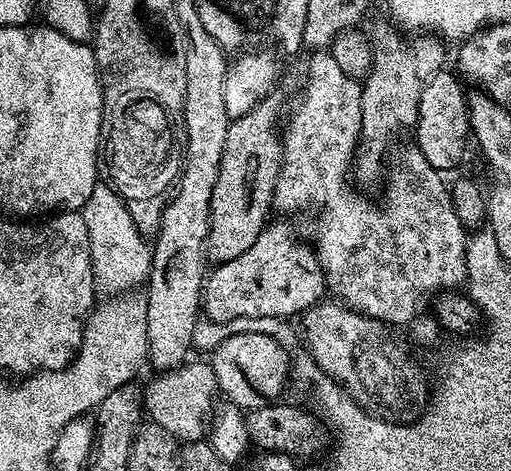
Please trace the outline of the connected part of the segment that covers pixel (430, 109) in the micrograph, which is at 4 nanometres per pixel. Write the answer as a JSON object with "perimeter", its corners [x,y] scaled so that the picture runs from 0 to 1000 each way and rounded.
{"perimeter":[[[877,149],[857,155],[824,195],[810,306],[849,361],[875,365],[904,340],[912,301],[920,297],[920,248],[908,195],[894,166]]]}

